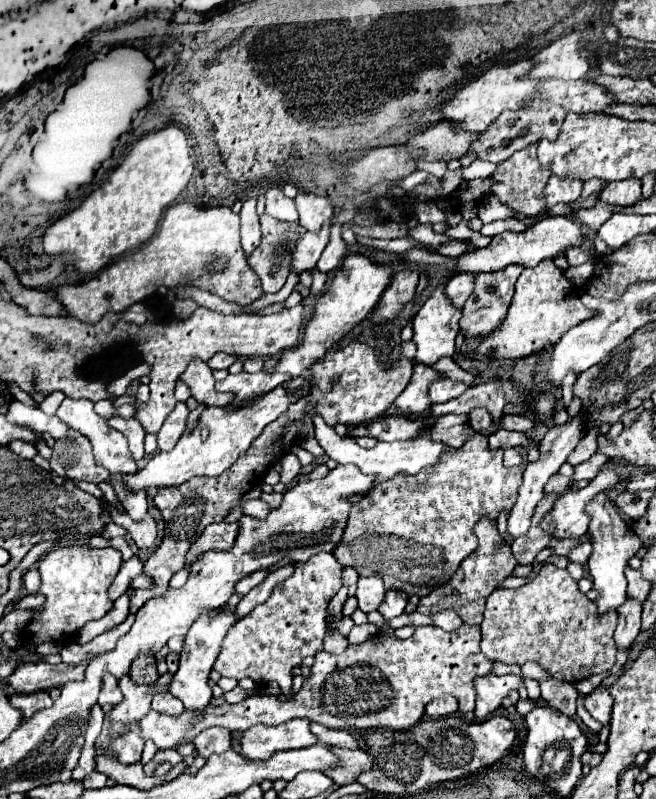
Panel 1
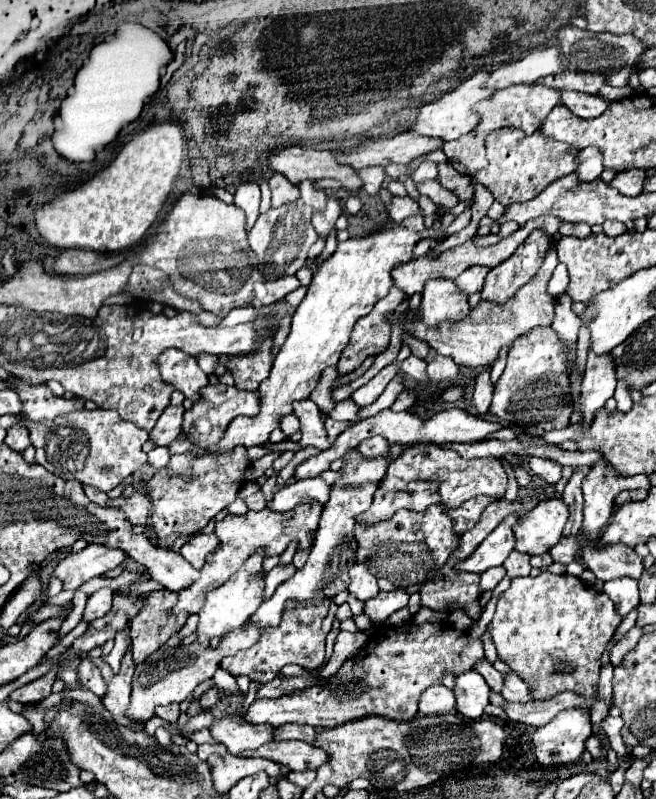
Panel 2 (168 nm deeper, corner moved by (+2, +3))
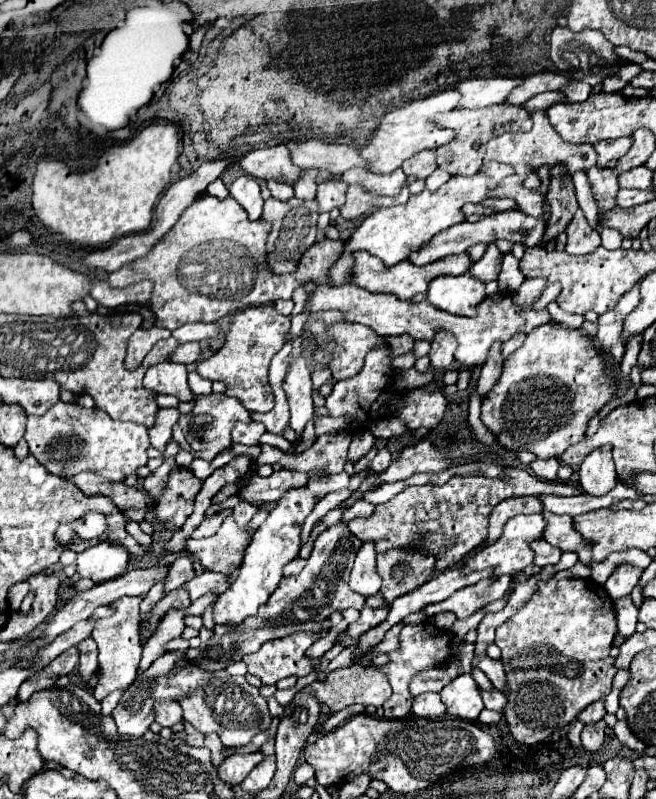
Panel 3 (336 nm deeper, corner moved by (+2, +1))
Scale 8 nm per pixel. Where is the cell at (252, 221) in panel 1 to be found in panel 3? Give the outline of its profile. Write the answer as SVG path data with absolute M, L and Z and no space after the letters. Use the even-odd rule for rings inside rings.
M242 175L238 177L232 187L230 187L230 195L246 209L248 217L252 221L260 219L262 215L262 197L260 197L260 185L252 175Z

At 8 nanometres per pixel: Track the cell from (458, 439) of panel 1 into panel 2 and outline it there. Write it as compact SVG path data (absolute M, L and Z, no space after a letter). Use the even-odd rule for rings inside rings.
M384 409L380 411L378 415L374 417L368 417L356 425L350 425L344 433L340 433L340 437L336 439L336 443L322 451L320 455L316 457L310 457L306 459L302 465L296 467L294 471L294 479L308 479L308 477L318 477L320 473L328 471L330 469L330 463L336 461L336 459L342 459L348 451L352 449L358 449L358 445L368 439L368 437L374 437L374 435L382 435L386 441L390 443L470 443L470 441L480 441L484 439L486 435L494 433L502 429L500 423L492 423L492 421L486 421L486 419L480 419L480 417L474 417L462 409L448 409L448 411L442 411L430 419L420 419L418 415L410 413L410 411L402 411L402 413L396 413L392 409Z

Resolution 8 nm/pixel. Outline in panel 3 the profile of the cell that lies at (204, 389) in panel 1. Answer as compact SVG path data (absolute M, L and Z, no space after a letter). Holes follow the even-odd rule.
M166 361L148 367L144 377L144 387L156 393L174 395L180 401L194 401L194 393L188 387L188 369L184 363Z

